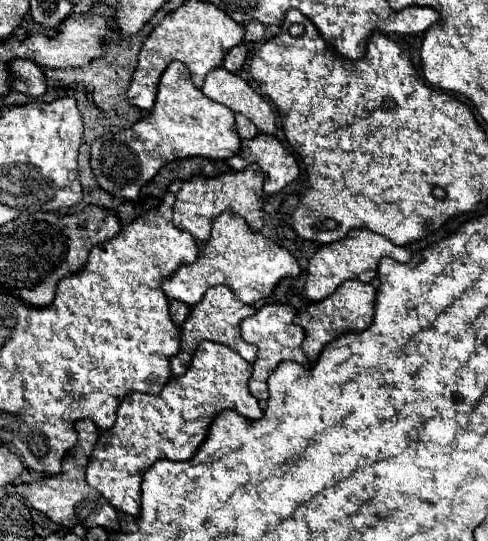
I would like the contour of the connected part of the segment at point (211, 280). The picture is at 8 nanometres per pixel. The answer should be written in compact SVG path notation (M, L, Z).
M222 212L214 220L212 236L210 236L208 244L204 246L204 250L200 252L198 260L192 264L180 266L172 276L168 276L162 282L162 288L168 298L194 306L202 300L202 296L208 288L224 284L224 286L232 288L234 294L244 304L254 304L262 298L268 298L280 280L298 278L298 276L300 276L300 266L286 248L268 240L260 232L250 230L246 220L242 220L238 214Z

